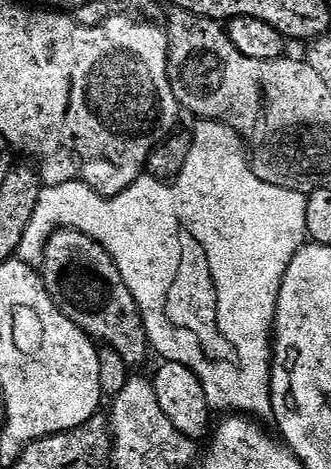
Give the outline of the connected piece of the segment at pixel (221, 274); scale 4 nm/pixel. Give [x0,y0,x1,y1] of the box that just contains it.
[31,128,308,416]

